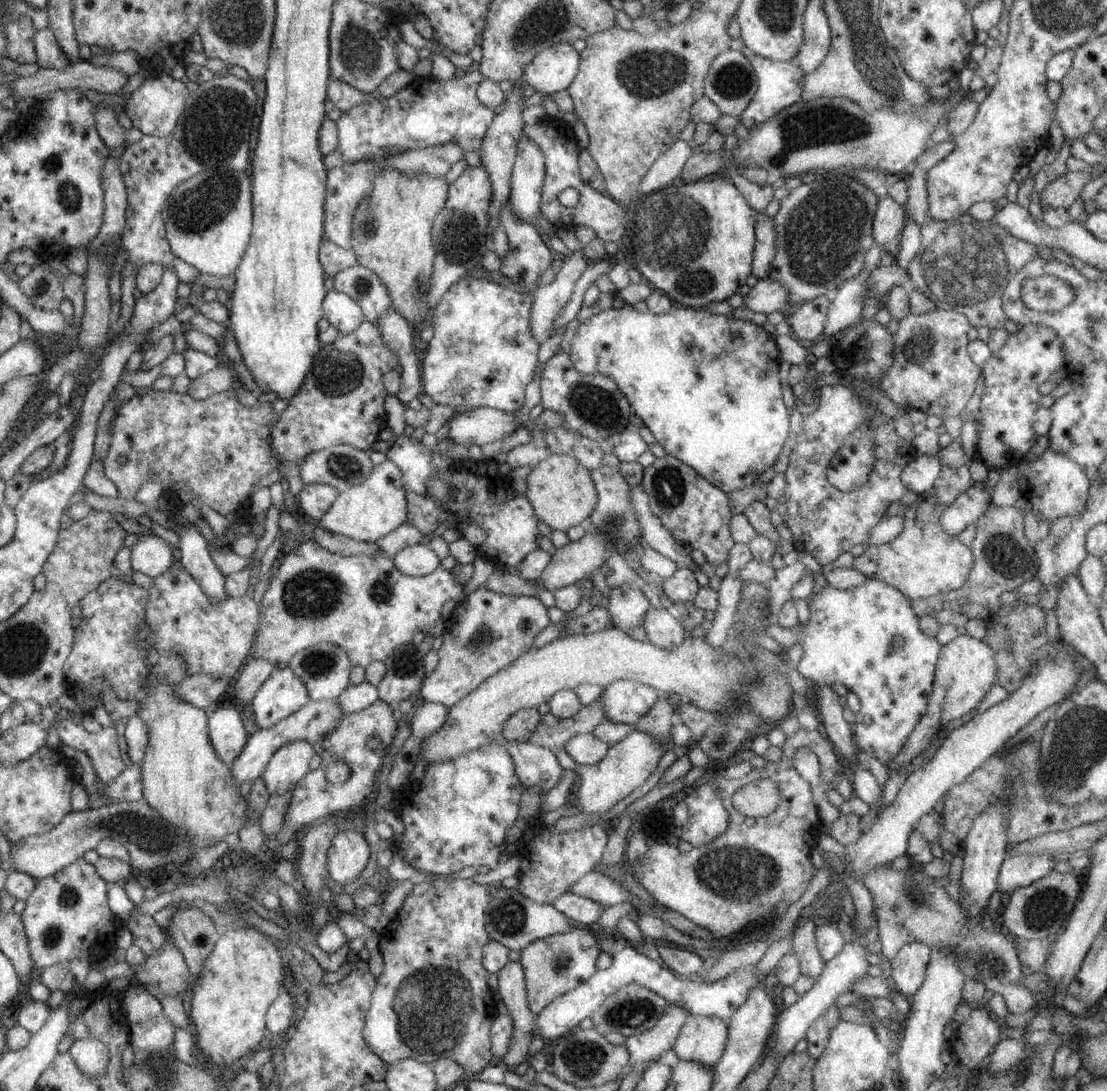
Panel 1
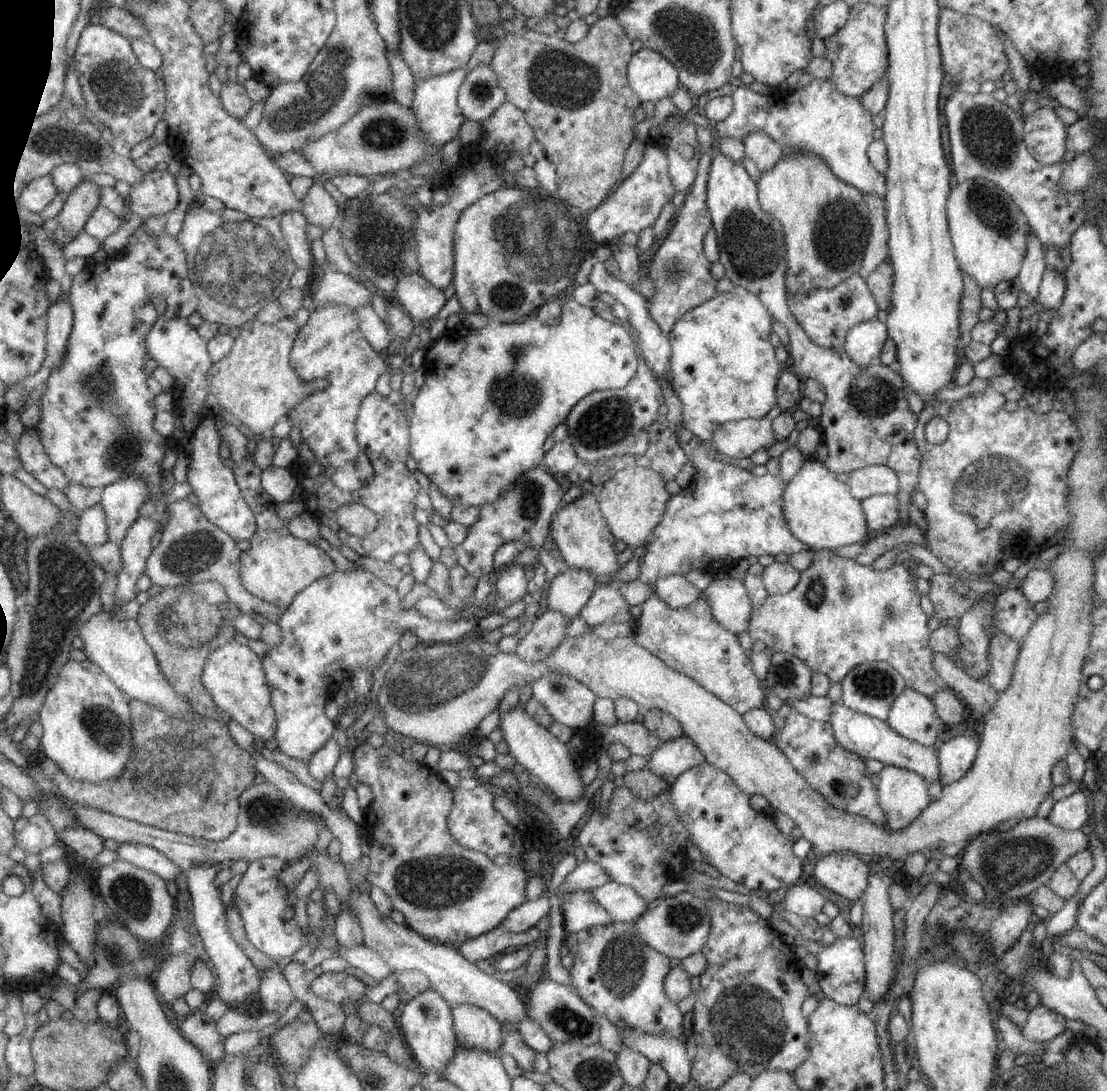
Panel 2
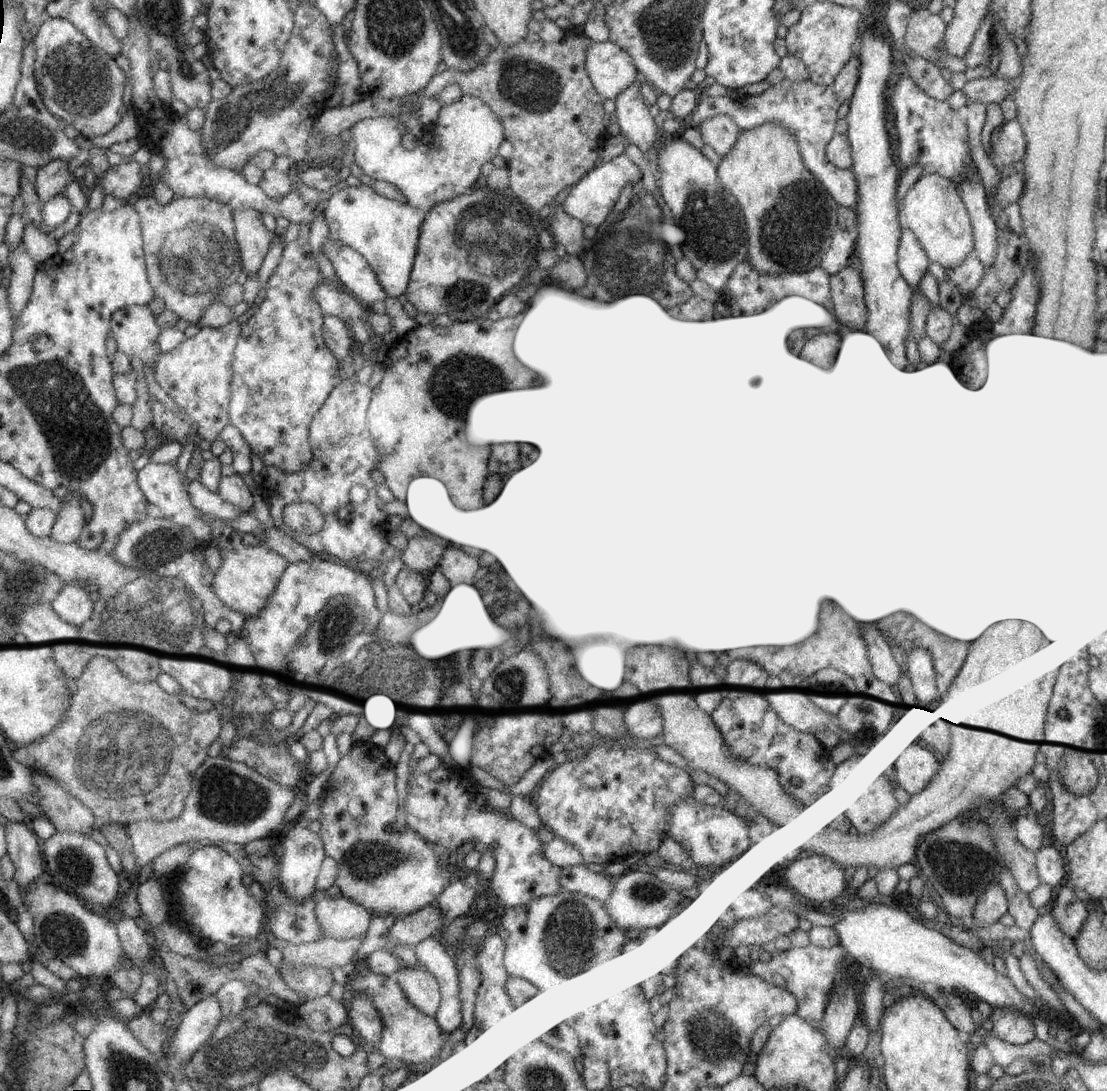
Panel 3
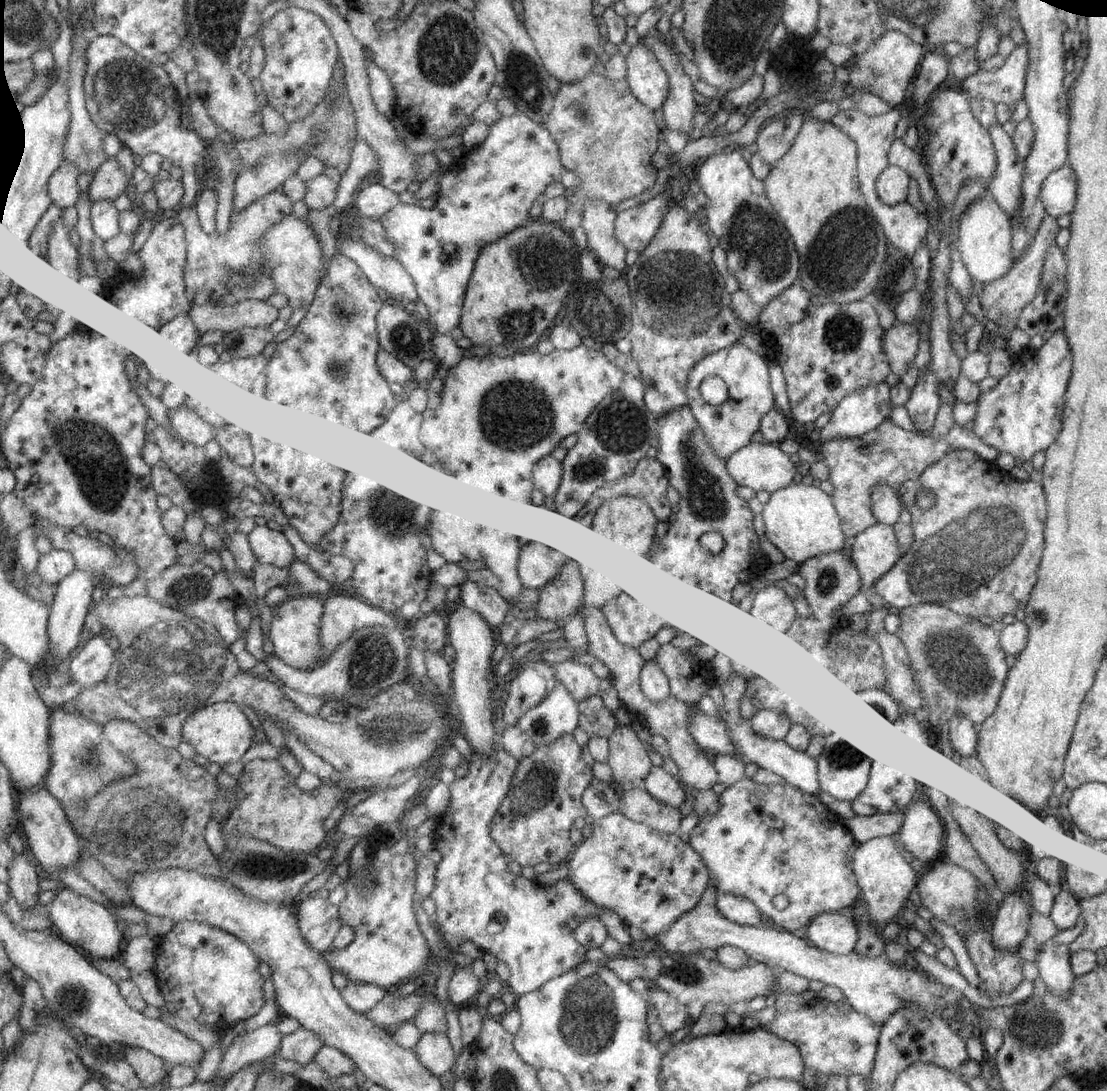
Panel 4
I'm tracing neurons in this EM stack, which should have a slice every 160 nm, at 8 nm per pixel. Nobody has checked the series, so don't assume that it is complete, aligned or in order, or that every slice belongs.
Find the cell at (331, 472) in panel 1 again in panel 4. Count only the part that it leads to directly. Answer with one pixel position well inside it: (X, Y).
(885, 505)

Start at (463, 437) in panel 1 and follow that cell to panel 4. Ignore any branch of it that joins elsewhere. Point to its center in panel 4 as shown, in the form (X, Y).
(764, 467)

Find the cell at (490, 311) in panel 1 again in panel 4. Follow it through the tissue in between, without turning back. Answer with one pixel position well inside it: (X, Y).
(729, 426)

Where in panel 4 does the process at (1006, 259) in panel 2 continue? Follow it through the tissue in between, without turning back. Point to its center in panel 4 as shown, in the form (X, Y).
(984, 236)

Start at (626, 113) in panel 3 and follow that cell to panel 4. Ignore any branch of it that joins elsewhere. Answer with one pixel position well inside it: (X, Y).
(677, 109)

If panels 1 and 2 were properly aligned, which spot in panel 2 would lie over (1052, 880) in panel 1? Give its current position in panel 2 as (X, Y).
(132, 875)

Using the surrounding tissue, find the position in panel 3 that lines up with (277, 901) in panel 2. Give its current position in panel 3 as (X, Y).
(227, 881)

